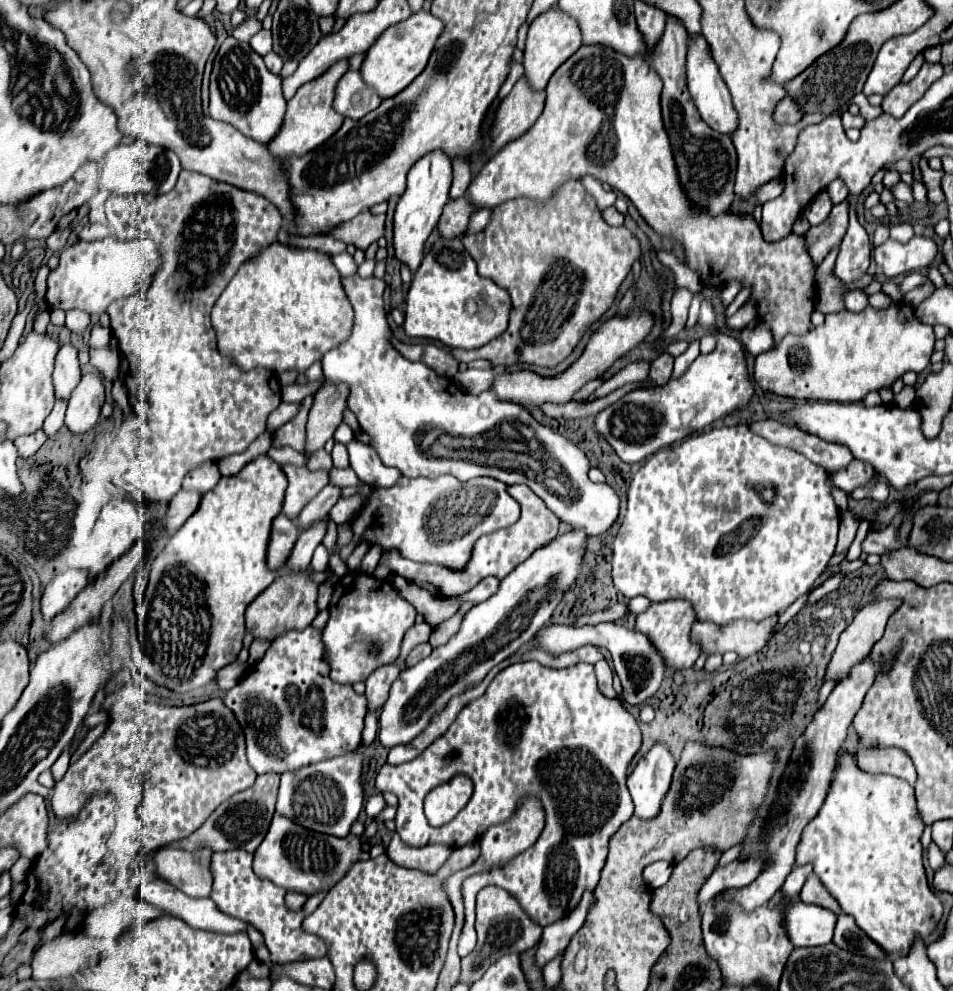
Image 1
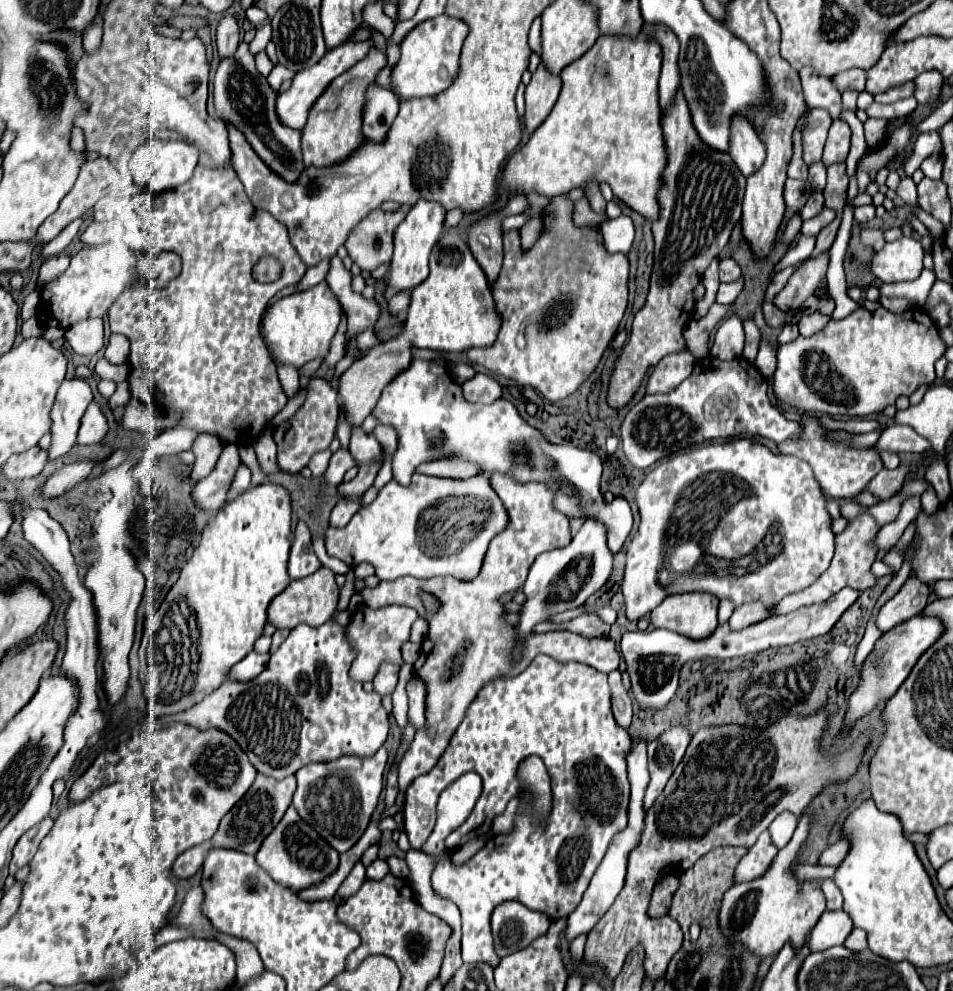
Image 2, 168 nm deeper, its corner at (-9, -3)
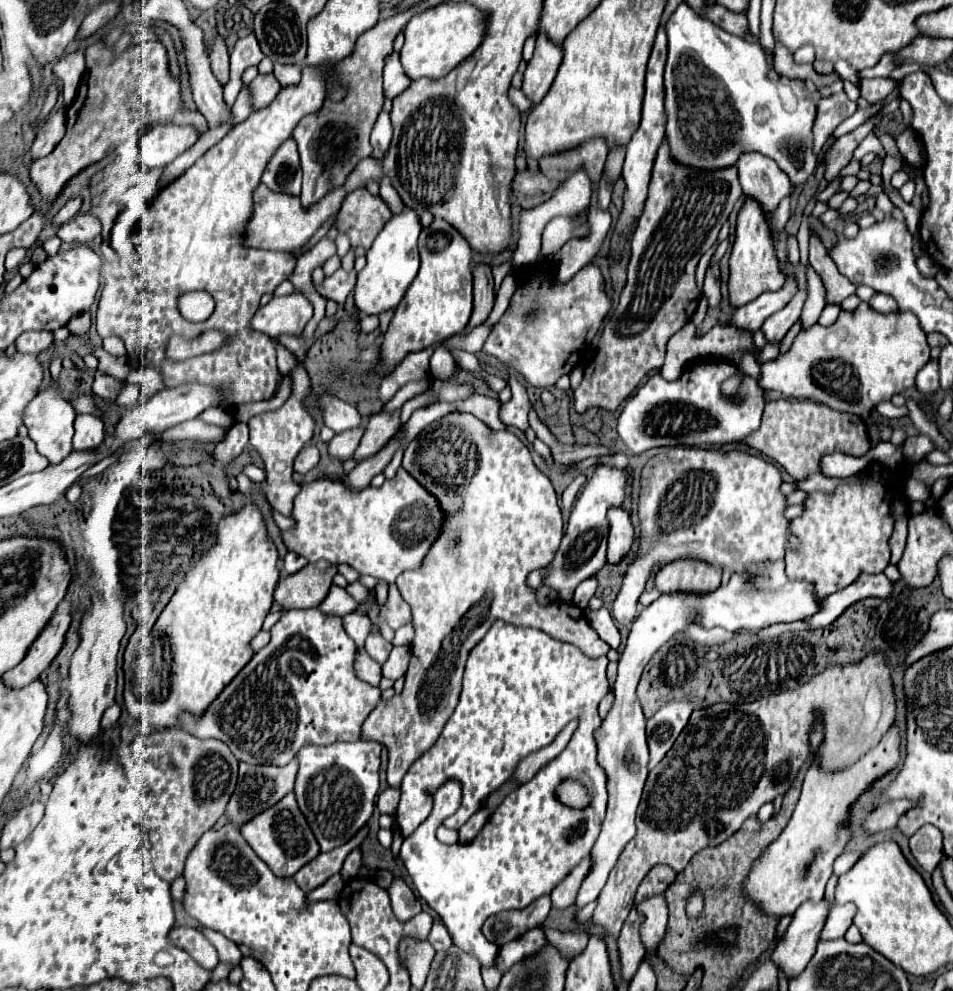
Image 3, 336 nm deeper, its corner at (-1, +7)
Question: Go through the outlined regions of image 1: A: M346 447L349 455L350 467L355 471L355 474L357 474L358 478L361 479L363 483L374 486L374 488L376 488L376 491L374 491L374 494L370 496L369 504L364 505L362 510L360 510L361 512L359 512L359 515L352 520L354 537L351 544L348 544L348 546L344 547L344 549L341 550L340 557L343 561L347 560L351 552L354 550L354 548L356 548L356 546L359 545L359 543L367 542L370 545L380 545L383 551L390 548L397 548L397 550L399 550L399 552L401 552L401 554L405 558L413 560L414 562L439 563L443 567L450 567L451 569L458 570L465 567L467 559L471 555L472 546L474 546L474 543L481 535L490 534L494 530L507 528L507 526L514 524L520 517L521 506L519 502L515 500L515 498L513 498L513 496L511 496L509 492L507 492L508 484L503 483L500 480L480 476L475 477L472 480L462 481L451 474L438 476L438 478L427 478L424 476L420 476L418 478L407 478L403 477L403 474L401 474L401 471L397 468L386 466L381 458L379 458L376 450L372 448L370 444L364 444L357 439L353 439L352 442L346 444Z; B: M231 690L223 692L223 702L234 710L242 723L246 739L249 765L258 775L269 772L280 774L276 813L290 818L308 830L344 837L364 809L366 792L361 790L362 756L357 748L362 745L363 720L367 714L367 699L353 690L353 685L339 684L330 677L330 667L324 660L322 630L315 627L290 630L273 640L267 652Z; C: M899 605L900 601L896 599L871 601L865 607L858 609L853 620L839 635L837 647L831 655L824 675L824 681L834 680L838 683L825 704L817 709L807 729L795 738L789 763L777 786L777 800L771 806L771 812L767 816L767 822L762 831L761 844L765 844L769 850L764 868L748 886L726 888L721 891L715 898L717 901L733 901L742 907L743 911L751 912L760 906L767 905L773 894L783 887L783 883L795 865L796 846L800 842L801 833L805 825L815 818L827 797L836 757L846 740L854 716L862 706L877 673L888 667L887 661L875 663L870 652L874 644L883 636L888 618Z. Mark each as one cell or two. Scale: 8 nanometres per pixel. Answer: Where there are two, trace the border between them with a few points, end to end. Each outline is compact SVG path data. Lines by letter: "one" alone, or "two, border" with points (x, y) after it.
A: two, border (402, 476), (395, 485), (389, 488), (376, 489)
B: two, border (356, 751), (322, 759), (280, 774)
C: two, border (869, 655), (867, 654), (838, 682)

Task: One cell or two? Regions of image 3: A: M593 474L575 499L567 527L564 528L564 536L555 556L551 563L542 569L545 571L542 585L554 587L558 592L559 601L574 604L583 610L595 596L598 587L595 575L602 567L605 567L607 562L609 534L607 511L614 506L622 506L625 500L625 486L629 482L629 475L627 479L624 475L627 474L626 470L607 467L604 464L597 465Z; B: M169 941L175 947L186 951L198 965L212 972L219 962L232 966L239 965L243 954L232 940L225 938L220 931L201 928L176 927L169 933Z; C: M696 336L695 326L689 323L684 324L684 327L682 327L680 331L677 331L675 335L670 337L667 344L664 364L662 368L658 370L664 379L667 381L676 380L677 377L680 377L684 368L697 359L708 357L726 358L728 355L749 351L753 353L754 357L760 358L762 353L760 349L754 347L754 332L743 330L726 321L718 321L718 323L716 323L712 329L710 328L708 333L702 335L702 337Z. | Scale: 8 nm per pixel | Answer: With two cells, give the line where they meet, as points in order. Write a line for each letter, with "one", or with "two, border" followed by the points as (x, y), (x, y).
A: two, border (594, 577), (588, 576), (575, 587), (573, 603)
B: two, border (200, 929), (201, 934), (215, 949), (219, 961)
C: one

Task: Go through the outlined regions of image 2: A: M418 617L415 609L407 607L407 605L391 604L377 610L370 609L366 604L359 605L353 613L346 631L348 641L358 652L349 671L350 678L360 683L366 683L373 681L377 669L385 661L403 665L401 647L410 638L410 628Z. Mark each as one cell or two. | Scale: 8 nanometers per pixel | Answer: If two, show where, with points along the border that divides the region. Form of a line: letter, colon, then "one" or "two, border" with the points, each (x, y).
A: one

